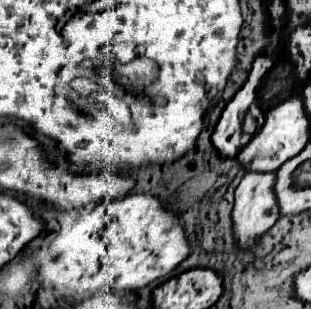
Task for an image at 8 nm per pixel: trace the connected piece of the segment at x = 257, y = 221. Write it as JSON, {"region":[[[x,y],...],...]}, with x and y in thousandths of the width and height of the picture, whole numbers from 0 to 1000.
{"region":[[[791,557],[778,589],[759,608],[759,660],[746,680],[746,706],[752,706],[752,757],[759,757],[759,783],[765,796],[817,796],[817,783],[830,783],[830,770],[868,738],[881,731],[881,718],[900,699],[894,680],[894,654],[887,654],[887,628],[881,628],[881,589],[887,589],[887,557],[862,563],[862,557]]]}

